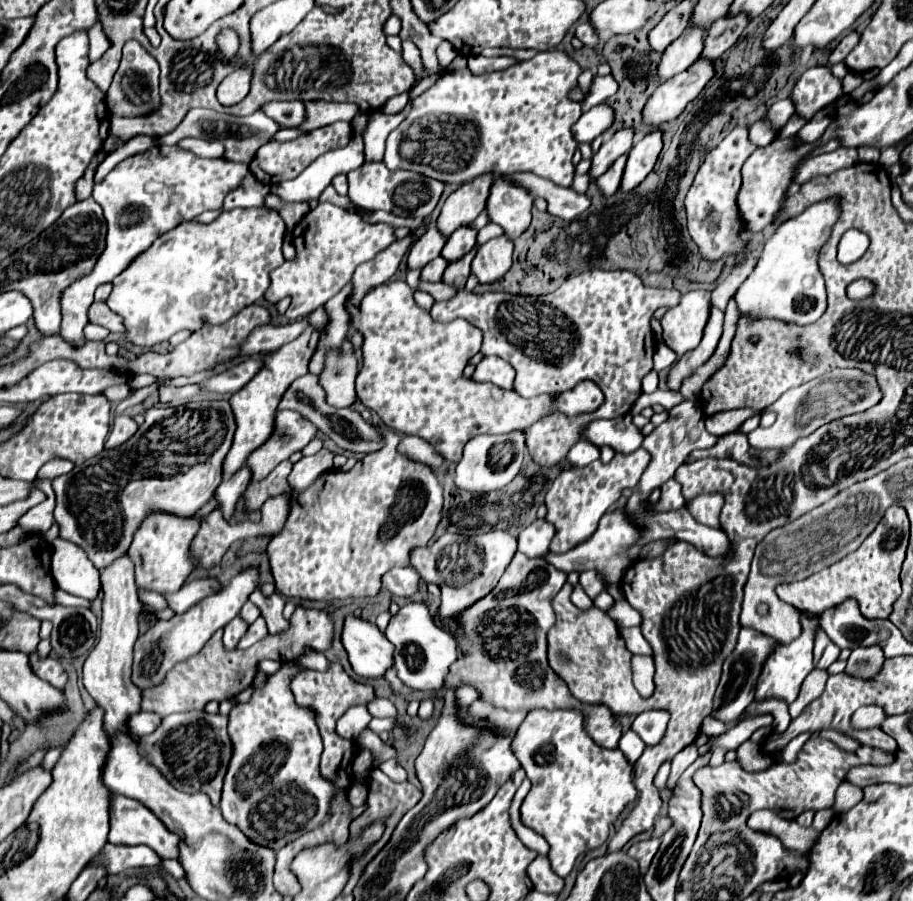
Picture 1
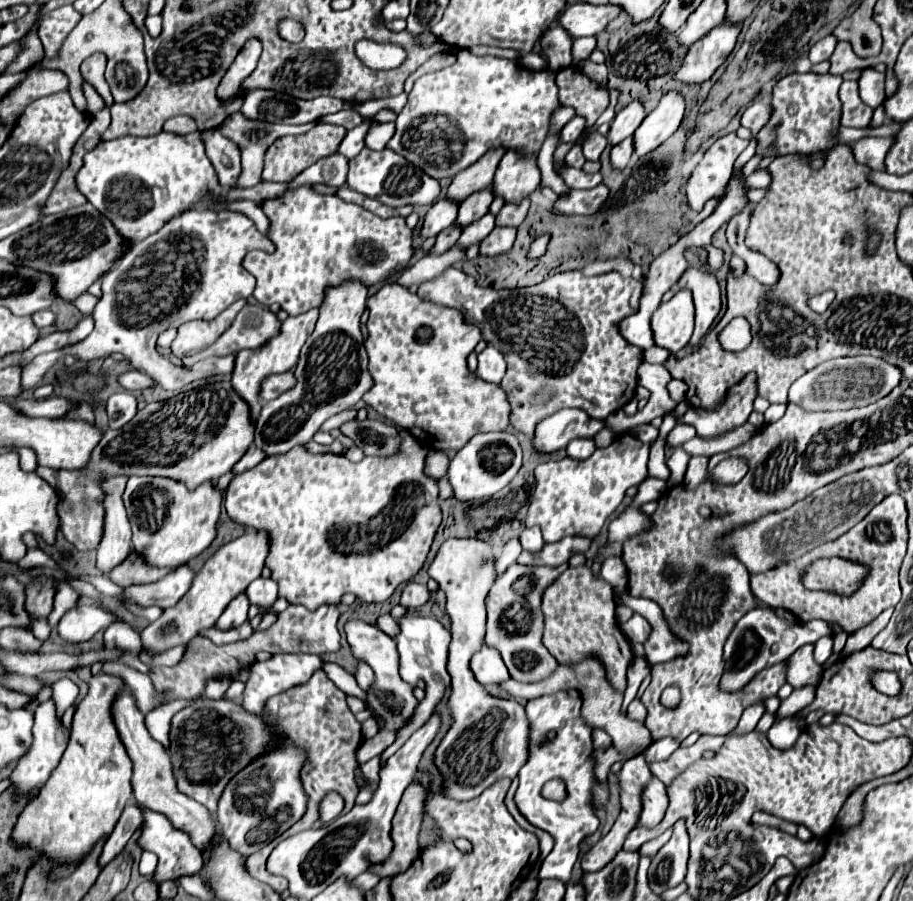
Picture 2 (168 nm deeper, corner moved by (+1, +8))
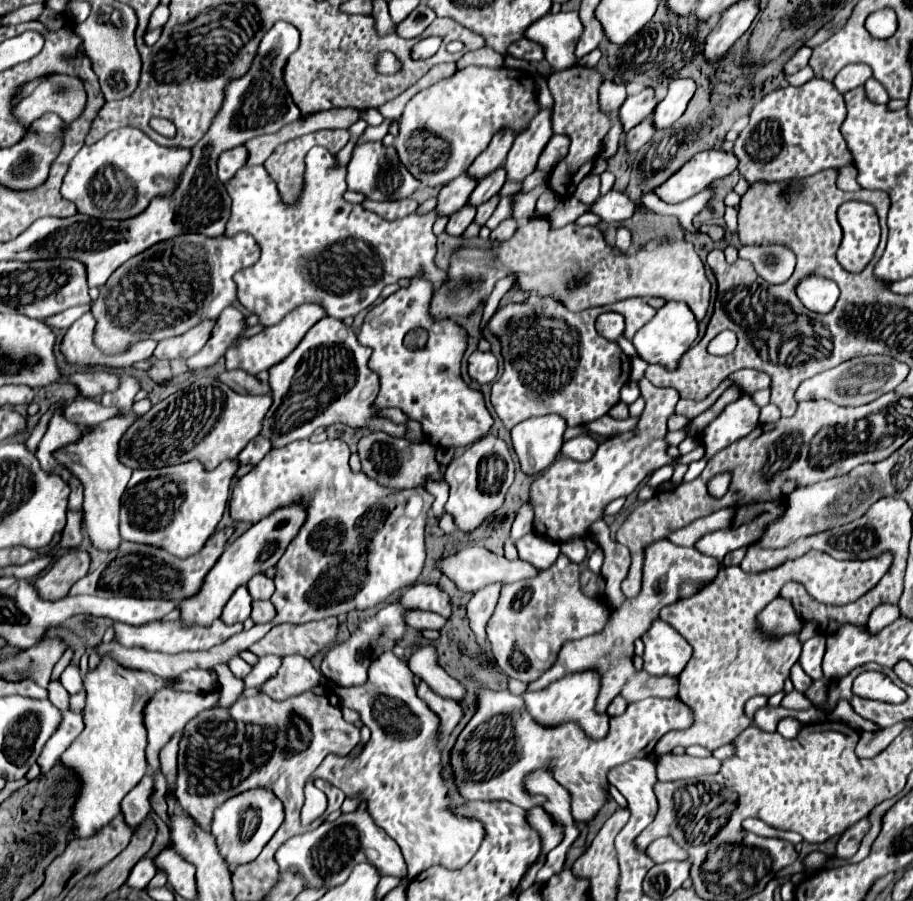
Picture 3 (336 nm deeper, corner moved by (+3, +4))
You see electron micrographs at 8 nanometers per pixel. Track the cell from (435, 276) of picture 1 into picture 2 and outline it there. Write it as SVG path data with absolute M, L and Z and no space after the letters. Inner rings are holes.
M450 225L450 227L446 227L440 235L438 235L438 239L436 239L436 245L432 247L432 253L434 255L440 255L440 253L446 253L456 241L458 241L458 237L460 237L460 233L462 233L462 229L458 227L458 225Z

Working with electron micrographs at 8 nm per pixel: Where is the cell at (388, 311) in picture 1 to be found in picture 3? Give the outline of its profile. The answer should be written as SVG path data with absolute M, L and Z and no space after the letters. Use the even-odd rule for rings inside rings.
M424 279L410 281L410 287L402 287L378 305L374 305L360 329L358 341L372 349L370 369L380 377L380 393L374 407L378 411L396 407L402 409L408 419L422 425L422 433L436 449L466 447L484 437L494 425L492 415L486 409L484 395L478 389L466 385L460 375L462 357L468 347L468 333L454 319L436 321L430 315L430 303L418 285L430 285ZM412 327L426 327L430 339L424 349L410 351L404 347L404 335Z

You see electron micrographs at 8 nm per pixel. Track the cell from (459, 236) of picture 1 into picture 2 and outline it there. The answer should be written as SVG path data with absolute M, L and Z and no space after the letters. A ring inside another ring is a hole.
M490 187L482 189L482 191L476 191L476 193L472 193L470 197L466 197L466 199L460 203L460 211L458 211L456 225L464 227L464 225L476 221L478 217L482 217L484 213L488 213L492 199L494 199L494 193L490 193Z

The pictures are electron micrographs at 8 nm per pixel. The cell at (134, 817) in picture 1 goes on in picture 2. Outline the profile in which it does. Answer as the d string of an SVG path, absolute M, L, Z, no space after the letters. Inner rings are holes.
M144 809L144 833L138 843L142 849L152 851L158 857L158 867L154 871L156 883L162 883L168 879L180 879L184 875L196 875L202 869L202 855L198 853L198 849L194 849L190 839L182 831L174 829L170 821L160 813Z

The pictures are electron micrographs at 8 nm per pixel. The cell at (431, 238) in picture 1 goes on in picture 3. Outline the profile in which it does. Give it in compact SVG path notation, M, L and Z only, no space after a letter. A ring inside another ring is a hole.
M466 173L456 177L456 181L444 185L440 189L440 195L438 195L438 205L436 205L436 215L442 217L442 215L452 215L456 213L456 209L460 209L462 205L466 205L470 193L474 191L476 187L476 181L472 177L468 177Z

